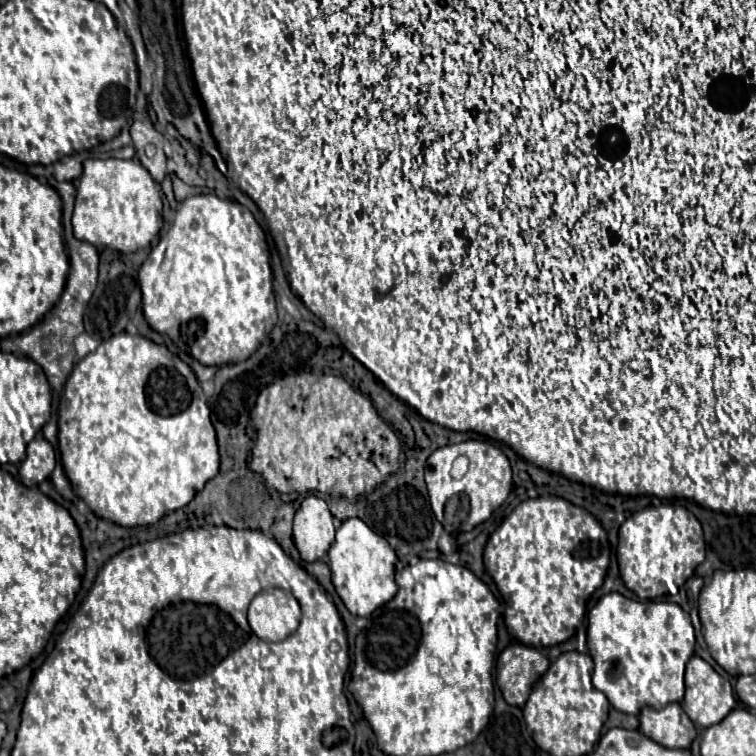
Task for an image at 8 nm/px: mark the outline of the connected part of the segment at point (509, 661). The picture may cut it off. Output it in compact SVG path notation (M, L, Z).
M523 644L507 646L497 658L497 686L507 704L523 706L533 684L547 672L549 660L535 648Z

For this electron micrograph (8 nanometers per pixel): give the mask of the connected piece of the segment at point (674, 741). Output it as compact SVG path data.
M667 704L661 710L643 708L639 714L639 730L665 748L689 748L697 730L681 704Z

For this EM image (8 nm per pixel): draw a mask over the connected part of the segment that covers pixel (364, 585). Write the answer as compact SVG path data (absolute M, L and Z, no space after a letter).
M349 518L337 528L335 542L329 548L329 568L331 582L353 616L369 616L375 608L387 604L399 590L393 574L397 554L389 546L389 542L375 534L363 520Z

